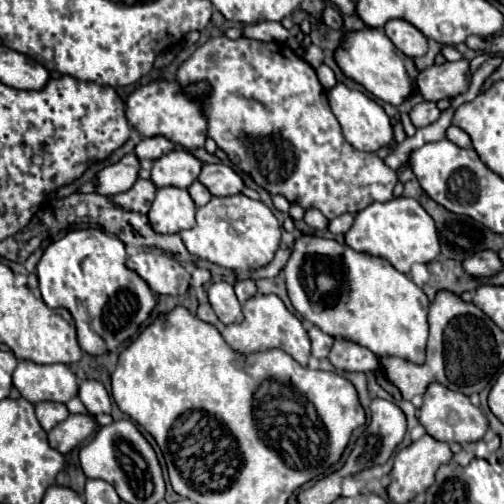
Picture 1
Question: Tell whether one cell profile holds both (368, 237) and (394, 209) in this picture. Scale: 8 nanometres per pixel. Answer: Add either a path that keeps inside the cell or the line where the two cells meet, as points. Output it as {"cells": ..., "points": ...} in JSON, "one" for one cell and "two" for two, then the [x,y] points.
{"cells":"one","points":[[380,222]]}

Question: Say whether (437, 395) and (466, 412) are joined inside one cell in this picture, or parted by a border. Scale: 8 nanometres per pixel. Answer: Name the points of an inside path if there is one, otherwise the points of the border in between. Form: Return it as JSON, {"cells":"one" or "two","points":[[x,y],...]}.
{"cells":"one","points":[[452,400]]}

